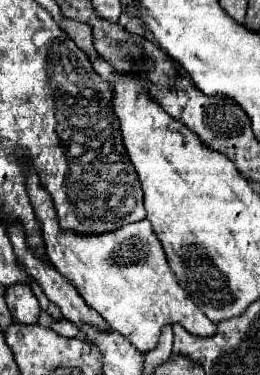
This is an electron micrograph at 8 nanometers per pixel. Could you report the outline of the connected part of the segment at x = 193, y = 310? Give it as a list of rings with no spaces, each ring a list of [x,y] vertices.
[[[28,172],[28,192],[38,222],[42,224],[46,254],[52,266],[76,288],[82,300],[94,308],[114,332],[128,338],[136,350],[154,350],[164,326],[180,324],[194,336],[214,336],[218,332],[218,324],[214,324],[178,284],[148,220],[122,226],[104,236],[78,236],[60,230],[50,194],[40,186],[36,172]]]

